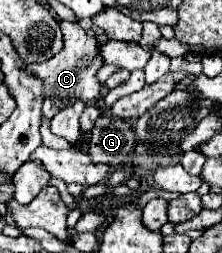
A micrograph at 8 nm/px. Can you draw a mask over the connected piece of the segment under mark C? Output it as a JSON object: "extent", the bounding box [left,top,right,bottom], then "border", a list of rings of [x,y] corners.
{"extent":[27,21,105,119],"border":[[[61,21],[61,33],[63,33],[63,49],[43,63],[27,65],[27,69],[33,75],[39,75],[45,81],[45,101],[43,101],[43,117],[51,119],[59,109],[67,107],[75,101],[91,101],[99,95],[101,83],[97,79],[97,71],[105,65],[99,57],[99,41],[95,37],[85,35],[85,31],[79,27],[79,23],[73,21]]]}

